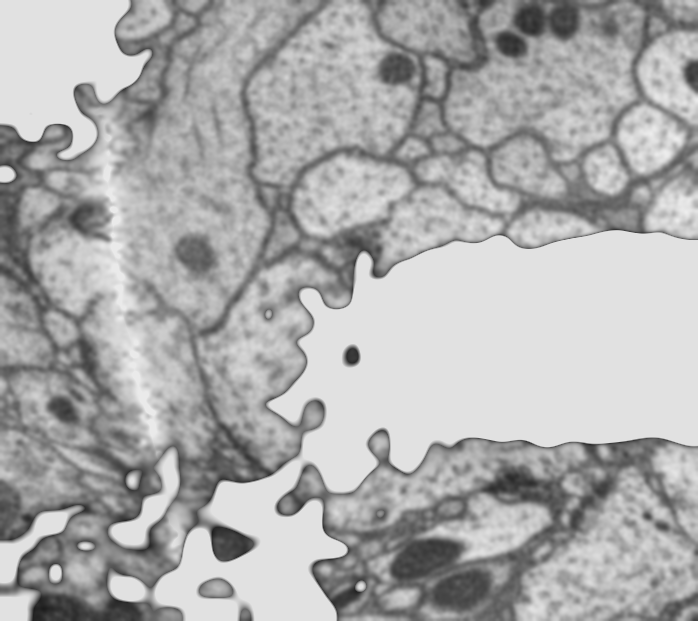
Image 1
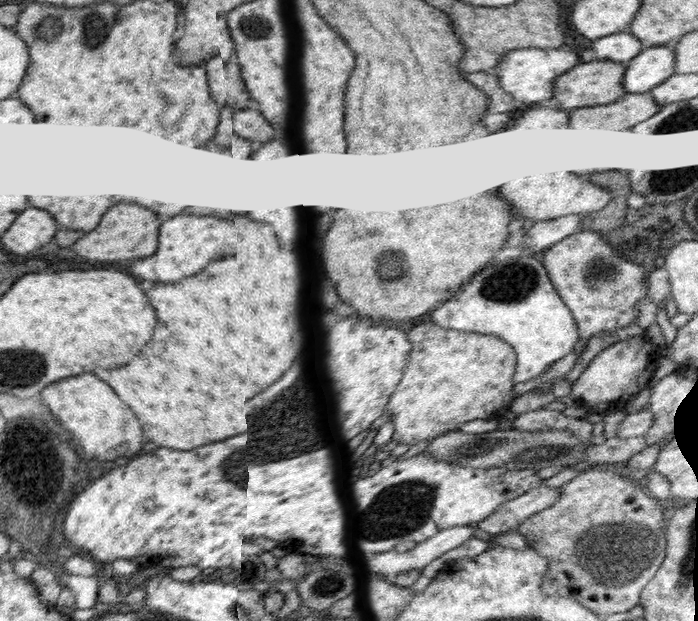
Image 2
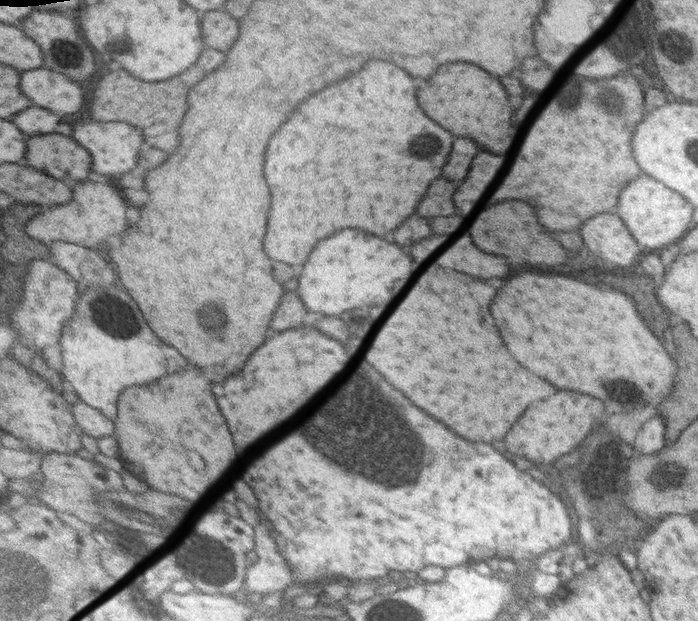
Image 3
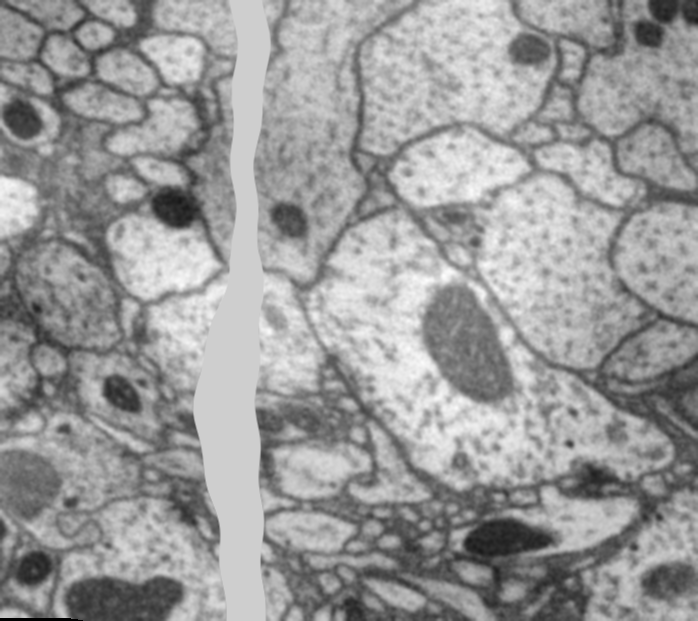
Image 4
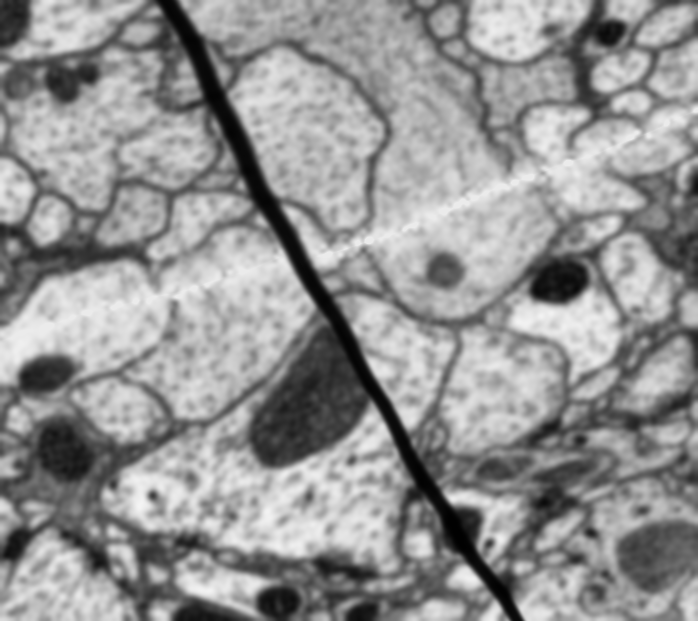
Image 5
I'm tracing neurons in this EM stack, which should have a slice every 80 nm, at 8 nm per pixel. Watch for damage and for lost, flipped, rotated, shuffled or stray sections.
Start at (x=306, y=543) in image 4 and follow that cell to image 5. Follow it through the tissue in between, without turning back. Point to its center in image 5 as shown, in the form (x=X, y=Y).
(x=463, y=578)

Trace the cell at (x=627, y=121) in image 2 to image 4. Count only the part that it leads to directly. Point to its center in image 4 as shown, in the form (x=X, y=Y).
(x=88, y=100)

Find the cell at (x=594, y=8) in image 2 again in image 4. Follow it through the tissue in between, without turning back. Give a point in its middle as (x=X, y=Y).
(x=99, y=1)

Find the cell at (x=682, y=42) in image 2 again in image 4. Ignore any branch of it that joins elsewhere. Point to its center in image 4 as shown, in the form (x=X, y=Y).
(x=0, y=32)

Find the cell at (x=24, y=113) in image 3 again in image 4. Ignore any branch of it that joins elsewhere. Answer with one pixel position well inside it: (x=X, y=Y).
(x=93, y=35)

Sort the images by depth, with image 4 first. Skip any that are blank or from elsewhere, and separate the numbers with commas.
4, 1, 3, 5, 2

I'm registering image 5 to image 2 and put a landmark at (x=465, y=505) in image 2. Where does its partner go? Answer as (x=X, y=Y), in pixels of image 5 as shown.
(x=516, y=528)

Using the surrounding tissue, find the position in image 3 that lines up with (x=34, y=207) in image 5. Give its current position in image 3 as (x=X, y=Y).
(x=622, y=228)

